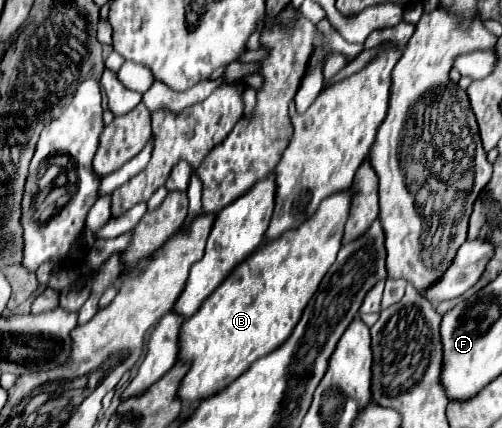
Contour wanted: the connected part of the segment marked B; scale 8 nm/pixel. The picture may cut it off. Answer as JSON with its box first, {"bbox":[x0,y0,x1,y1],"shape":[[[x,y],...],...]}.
{"bbox":[179,190,351,402],"shape":[[[351,190],[327,196],[305,224],[261,244],[235,266],[229,278],[201,304],[197,314],[183,322],[179,358],[191,362],[191,368],[179,388],[181,400],[195,402],[213,396],[239,378],[255,360],[267,356],[289,338],[307,302],[317,292],[321,278],[335,262],[349,218],[351,198]]]}

